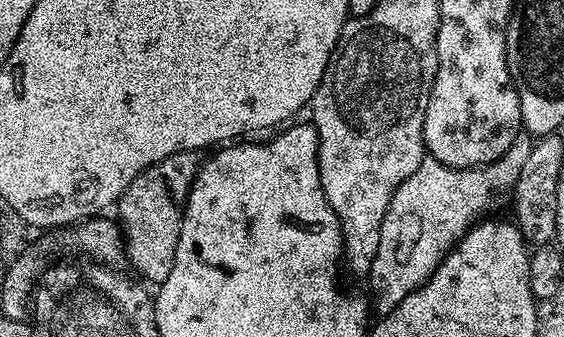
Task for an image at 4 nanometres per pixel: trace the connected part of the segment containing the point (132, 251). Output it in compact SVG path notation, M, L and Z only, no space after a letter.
M199 151L170 154L134 178L115 205L114 212L117 212L115 215L124 234L127 263L132 263L145 276L145 281L153 280L153 285L158 286L170 278L170 270L174 270L184 206L188 203L188 195L200 172L201 163Z

